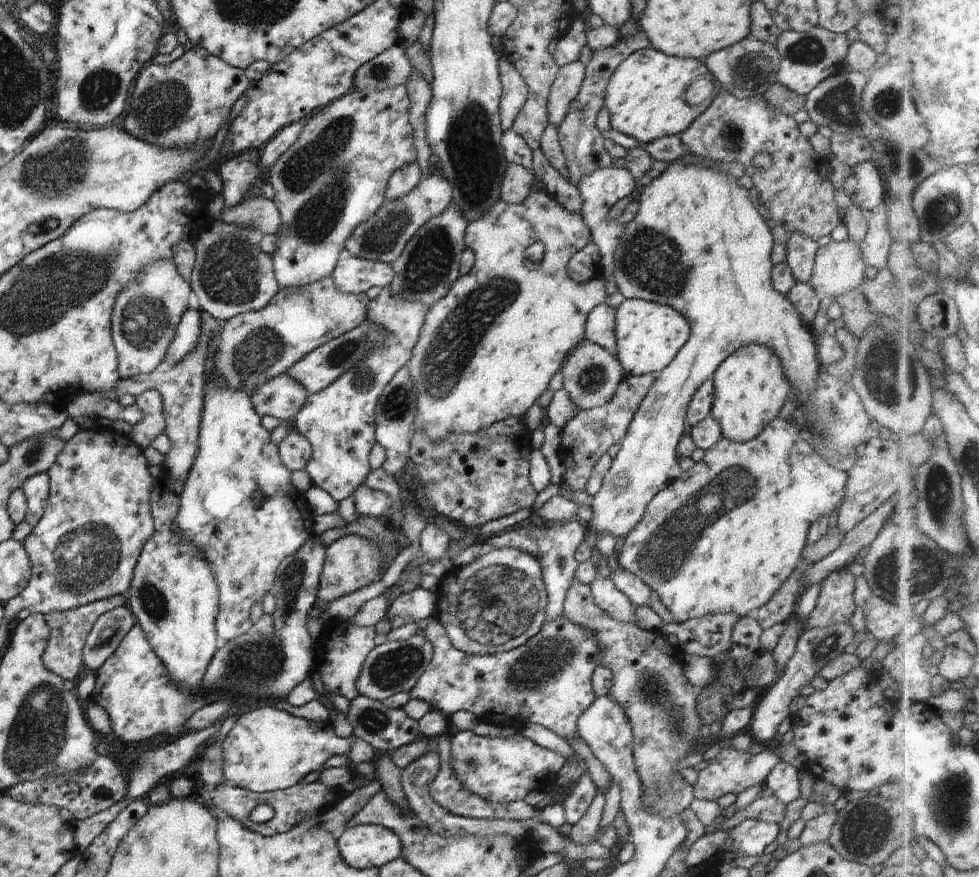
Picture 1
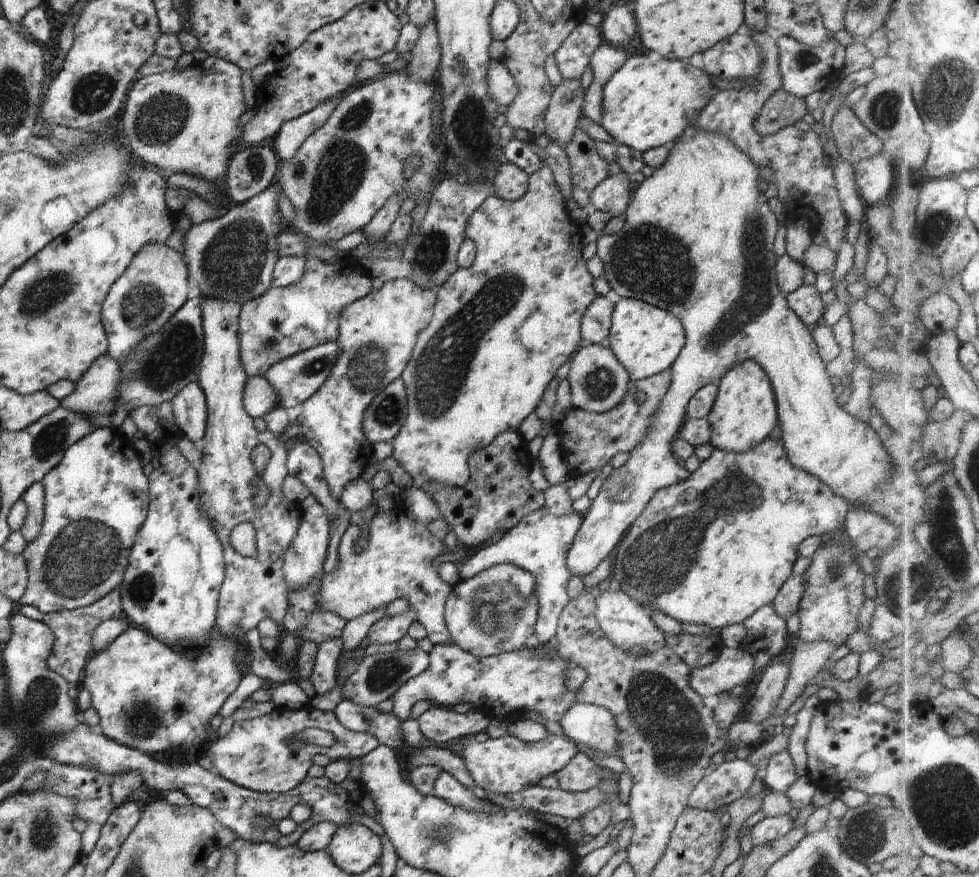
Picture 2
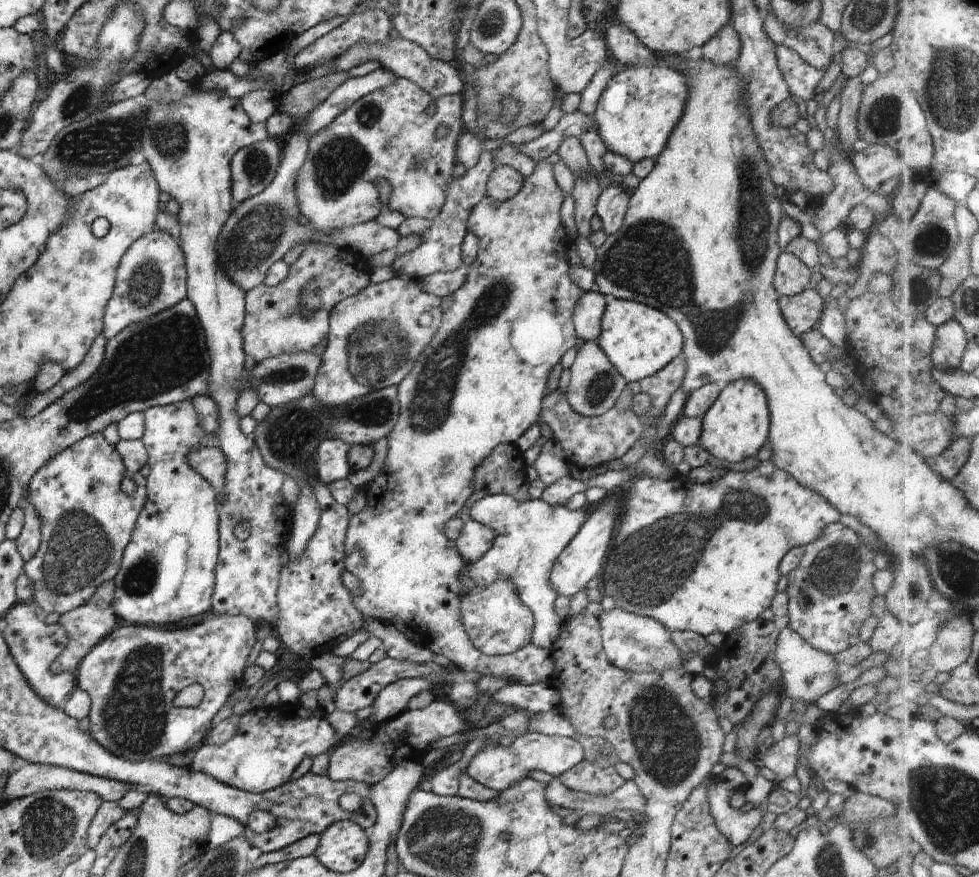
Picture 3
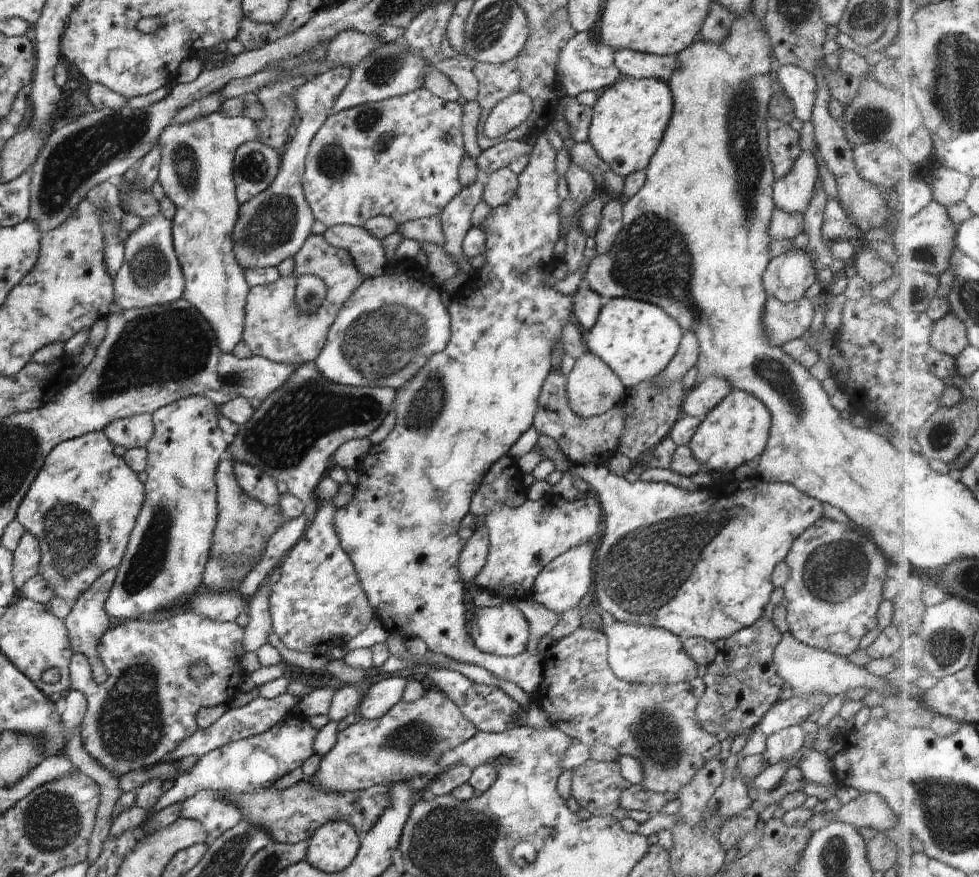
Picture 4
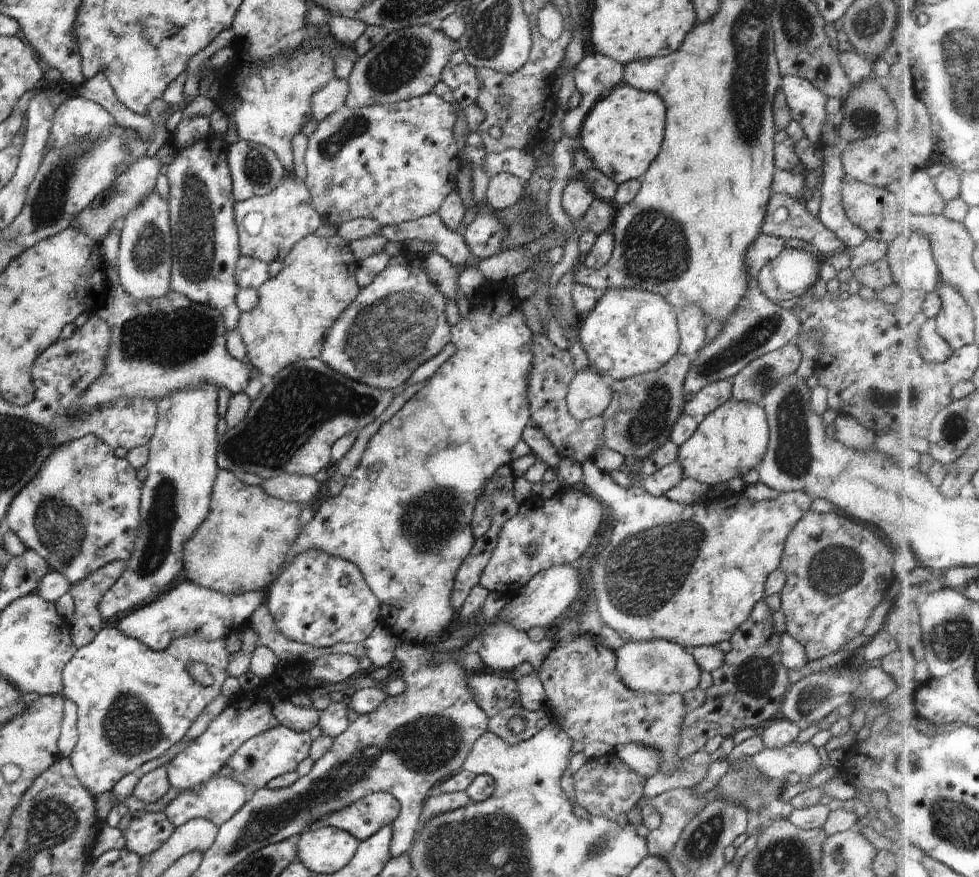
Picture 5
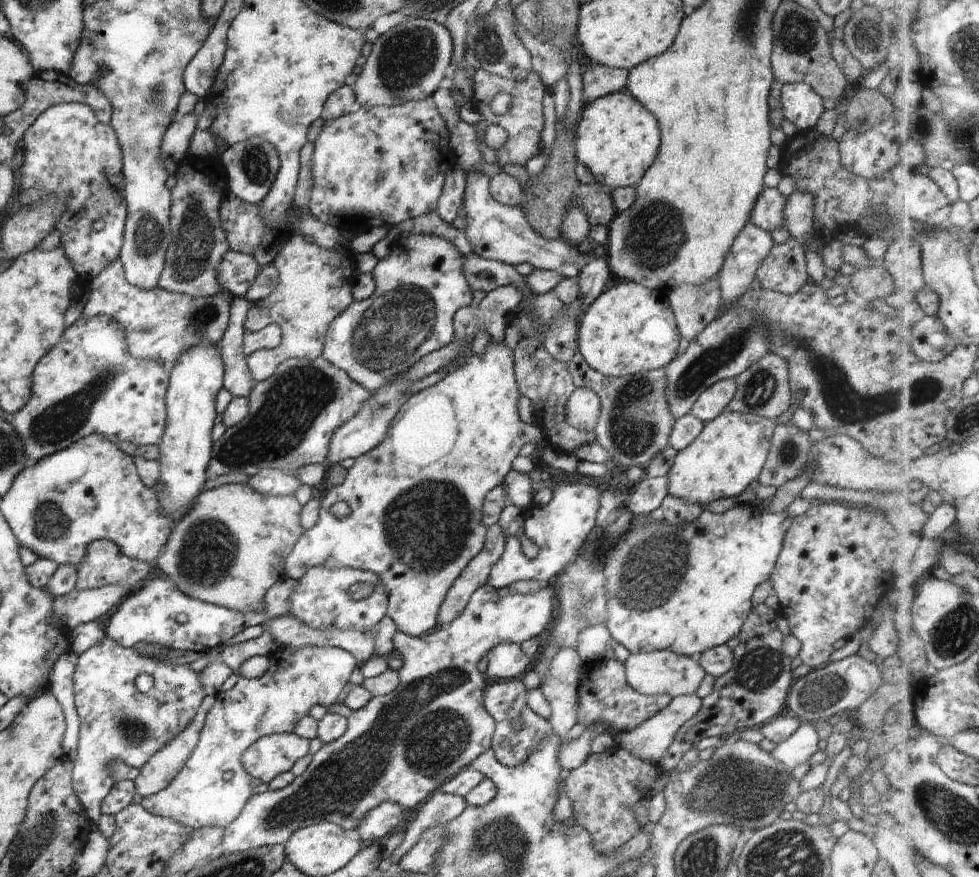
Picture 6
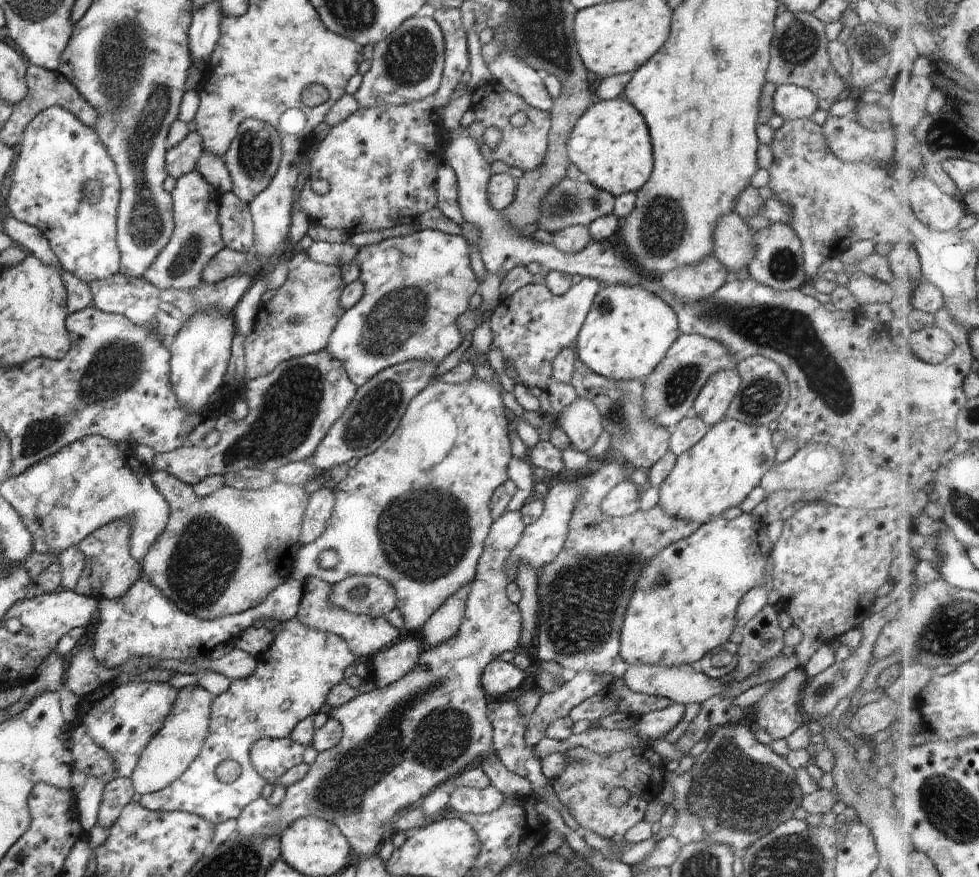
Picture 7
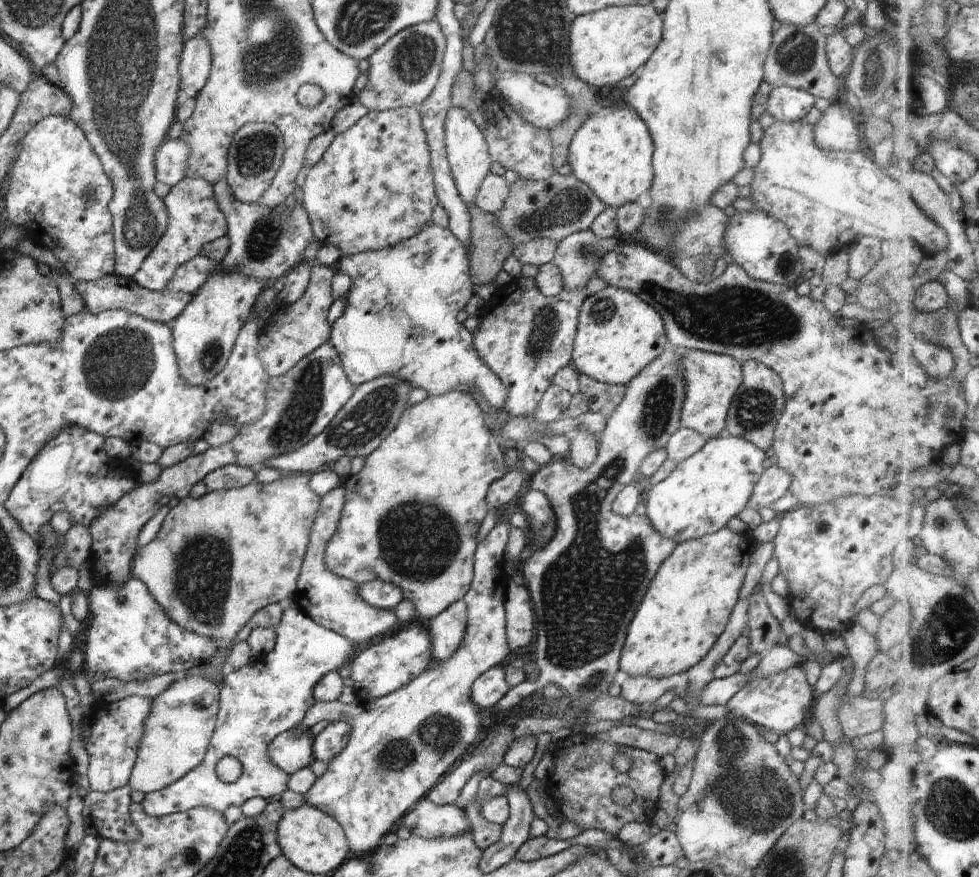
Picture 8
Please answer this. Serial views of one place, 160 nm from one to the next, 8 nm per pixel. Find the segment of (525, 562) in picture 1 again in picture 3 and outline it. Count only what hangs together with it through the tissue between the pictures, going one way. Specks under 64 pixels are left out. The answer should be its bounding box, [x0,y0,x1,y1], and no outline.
[460,580,535,656]

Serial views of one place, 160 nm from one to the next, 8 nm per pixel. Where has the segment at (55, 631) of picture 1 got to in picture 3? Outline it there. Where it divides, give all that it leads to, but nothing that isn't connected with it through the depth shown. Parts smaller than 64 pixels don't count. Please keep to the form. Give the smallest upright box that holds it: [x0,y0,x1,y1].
[49,580,120,676]

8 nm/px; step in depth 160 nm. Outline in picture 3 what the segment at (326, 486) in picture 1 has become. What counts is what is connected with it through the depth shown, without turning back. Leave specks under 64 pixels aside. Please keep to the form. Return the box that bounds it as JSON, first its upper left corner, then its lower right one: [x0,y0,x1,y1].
[312,278,442,484]

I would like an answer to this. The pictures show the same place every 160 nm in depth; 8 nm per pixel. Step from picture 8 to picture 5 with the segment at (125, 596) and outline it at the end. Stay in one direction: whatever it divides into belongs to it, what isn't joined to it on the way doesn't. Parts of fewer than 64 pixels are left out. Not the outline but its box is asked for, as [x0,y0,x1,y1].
[117,580,267,651]

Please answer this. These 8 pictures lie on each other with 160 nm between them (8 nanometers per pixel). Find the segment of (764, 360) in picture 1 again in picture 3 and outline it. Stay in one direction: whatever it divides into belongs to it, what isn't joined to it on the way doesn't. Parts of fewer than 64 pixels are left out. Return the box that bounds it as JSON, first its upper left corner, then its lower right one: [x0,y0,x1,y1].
[698,378,770,463]

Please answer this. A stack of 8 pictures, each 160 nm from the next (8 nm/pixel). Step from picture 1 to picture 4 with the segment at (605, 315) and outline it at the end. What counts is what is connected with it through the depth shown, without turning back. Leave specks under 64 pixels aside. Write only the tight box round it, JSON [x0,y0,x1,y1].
[572,287,610,333]

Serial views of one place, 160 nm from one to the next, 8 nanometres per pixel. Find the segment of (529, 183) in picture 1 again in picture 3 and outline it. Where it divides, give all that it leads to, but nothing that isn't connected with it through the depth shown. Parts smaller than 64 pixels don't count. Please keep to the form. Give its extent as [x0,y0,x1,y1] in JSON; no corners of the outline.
[487,165,524,202]

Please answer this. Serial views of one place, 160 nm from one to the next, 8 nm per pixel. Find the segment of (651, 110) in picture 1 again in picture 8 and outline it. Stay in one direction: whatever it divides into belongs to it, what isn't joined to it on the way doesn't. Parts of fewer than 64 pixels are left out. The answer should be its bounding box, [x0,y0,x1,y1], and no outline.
[567,104,654,209]

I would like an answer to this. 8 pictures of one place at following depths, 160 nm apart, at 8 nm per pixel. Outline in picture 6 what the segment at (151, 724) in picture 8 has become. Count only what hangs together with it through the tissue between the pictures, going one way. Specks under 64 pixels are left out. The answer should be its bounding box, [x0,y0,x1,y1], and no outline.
[133,695,216,798]

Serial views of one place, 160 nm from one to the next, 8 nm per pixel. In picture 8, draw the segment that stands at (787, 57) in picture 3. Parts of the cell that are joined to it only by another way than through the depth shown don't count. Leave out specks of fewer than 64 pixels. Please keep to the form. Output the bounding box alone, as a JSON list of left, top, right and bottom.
[766,86,815,122]

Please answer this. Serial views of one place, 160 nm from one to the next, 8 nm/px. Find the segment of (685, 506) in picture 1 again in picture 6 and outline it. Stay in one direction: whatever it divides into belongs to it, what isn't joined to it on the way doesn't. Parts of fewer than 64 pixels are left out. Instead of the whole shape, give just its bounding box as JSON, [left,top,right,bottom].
[603,504,793,658]

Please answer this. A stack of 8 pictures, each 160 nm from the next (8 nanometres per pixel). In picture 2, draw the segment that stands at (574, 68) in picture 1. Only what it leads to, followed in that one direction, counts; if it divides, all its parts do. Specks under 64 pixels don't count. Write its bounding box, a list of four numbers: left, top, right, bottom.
[544,78,585,149]

